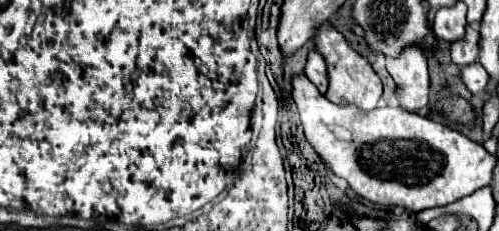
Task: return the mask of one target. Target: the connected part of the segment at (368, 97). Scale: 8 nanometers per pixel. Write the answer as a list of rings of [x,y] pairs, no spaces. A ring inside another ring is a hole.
[[[325,22],[317,32],[315,32],[315,44],[317,44],[317,50],[323,54],[325,62],[327,62],[327,70],[329,70],[329,90],[327,90],[327,98],[333,102],[333,104],[339,104],[339,106],[347,106],[347,104],[353,104],[357,106],[359,110],[363,112],[369,112],[373,108],[377,108],[379,104],[379,98],[381,98],[381,80],[379,76],[375,74],[375,70],[371,68],[371,64],[359,56],[349,44],[347,40],[329,24]]]

